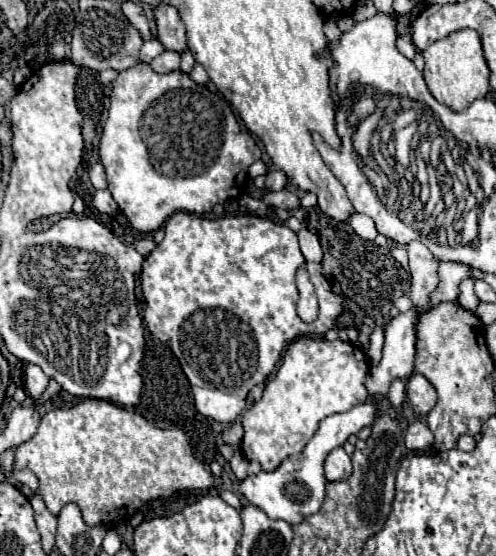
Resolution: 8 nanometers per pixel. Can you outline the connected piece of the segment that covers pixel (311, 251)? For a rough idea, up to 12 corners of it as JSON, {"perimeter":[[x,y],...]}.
{"perimeter":[[307,228],[297,232],[303,256],[321,262],[319,238]]}

